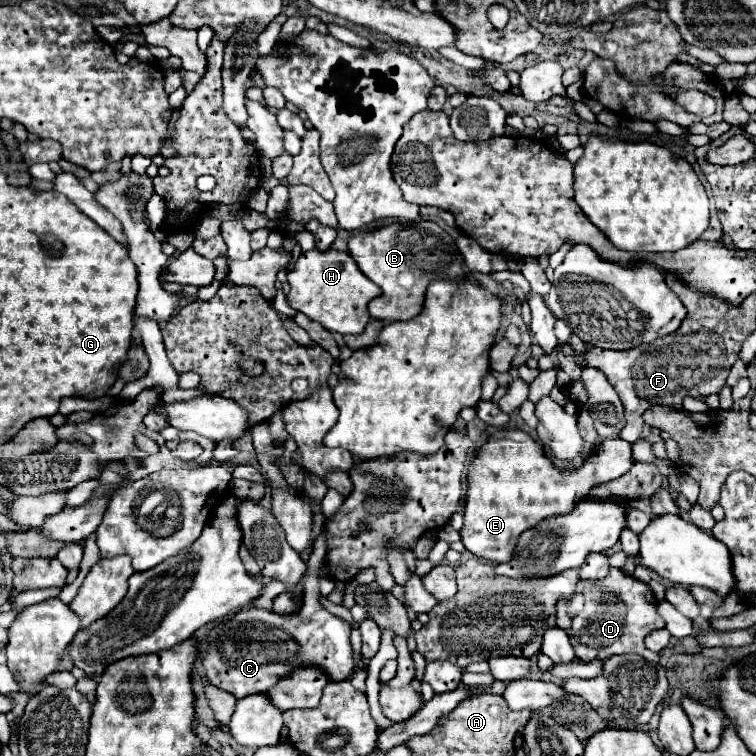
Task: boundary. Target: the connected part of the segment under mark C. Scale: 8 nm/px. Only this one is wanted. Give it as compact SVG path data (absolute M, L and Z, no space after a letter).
M318 536L314 544L314 552L308 560L308 578L304 582L304 598L302 606L294 614L276 614L260 608L244 608L236 612L226 624L214 624L208 632L210 646L206 652L200 652L200 660L204 664L206 678L216 688L222 688L236 698L250 696L272 688L280 678L290 674L298 666L316 664L332 678L332 682L344 680L354 666L352 646L350 646L350 630L352 626L330 614L320 602L320 566L326 560L326 552L322 546L324 536Z

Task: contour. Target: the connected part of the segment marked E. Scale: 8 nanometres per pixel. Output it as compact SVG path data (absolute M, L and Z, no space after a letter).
M498 430L478 450L468 468L464 528L460 530L462 544L478 558L496 564L508 562L524 530L534 528L544 518L566 514L578 500L588 496L594 486L620 478L632 464L632 444L614 438L600 442L600 446L584 458L580 468L560 470L544 454L542 444L524 430Z

